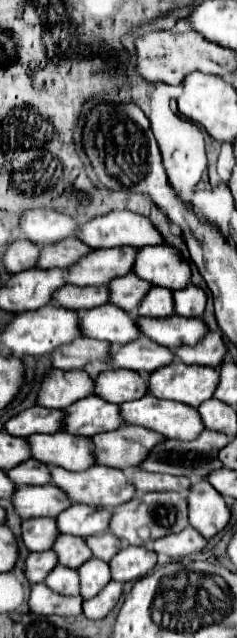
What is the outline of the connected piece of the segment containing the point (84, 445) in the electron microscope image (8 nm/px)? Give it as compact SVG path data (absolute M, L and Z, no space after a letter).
M48 433L48 435L30 435L26 439L32 459L46 465L58 465L70 471L82 471L90 467L90 439L74 437L70 433Z

